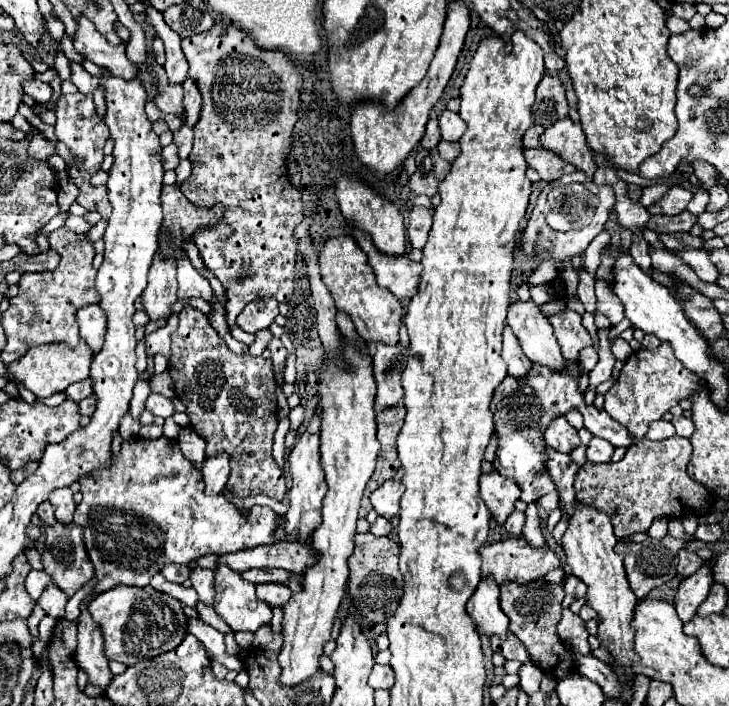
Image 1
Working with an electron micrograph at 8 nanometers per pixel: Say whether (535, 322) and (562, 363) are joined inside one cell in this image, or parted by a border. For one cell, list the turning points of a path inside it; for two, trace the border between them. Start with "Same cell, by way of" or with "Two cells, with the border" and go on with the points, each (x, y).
Same cell, by way of (547, 343)

